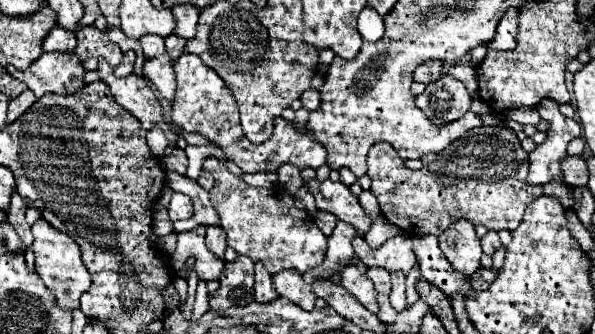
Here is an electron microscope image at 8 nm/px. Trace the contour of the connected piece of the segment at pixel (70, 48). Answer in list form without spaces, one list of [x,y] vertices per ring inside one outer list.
[[[54,26],[48,36],[42,42],[42,48],[46,52],[74,52],[76,48],[76,34],[72,30]]]

